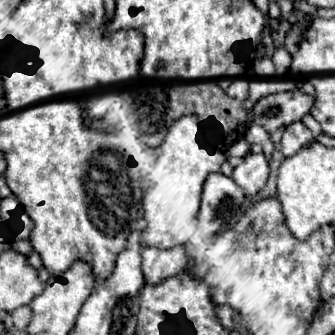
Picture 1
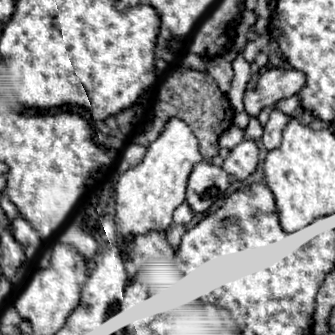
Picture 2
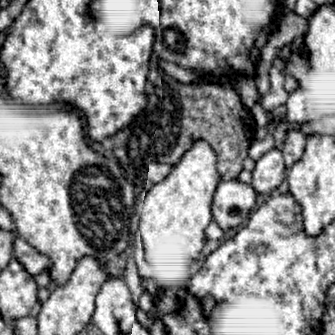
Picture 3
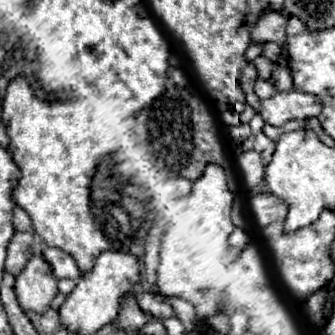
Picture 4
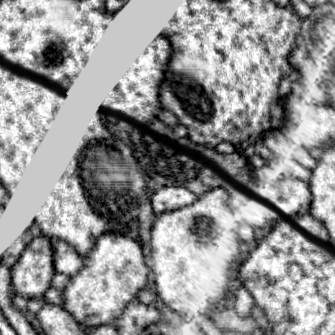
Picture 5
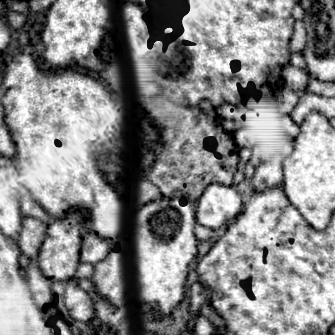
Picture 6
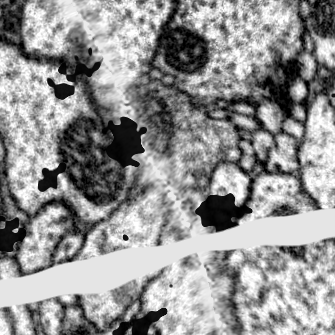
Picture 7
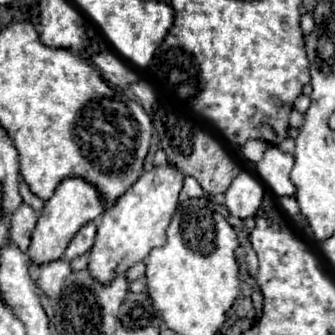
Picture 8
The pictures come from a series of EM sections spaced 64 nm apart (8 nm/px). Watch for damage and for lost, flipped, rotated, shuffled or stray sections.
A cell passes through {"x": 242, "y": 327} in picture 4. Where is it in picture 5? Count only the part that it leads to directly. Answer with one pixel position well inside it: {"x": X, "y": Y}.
{"x": 245, "y": 303}

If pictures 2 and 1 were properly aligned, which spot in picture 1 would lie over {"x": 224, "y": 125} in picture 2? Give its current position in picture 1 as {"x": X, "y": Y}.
{"x": 237, "y": 134}

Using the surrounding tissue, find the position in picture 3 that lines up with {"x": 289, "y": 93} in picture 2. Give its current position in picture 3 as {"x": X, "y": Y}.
{"x": 315, "y": 117}

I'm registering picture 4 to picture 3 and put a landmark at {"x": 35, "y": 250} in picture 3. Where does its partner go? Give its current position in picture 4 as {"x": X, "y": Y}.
{"x": 52, "y": 250}

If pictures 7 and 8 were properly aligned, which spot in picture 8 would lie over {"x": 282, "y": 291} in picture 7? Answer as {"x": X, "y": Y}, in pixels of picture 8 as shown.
{"x": 297, "y": 262}

